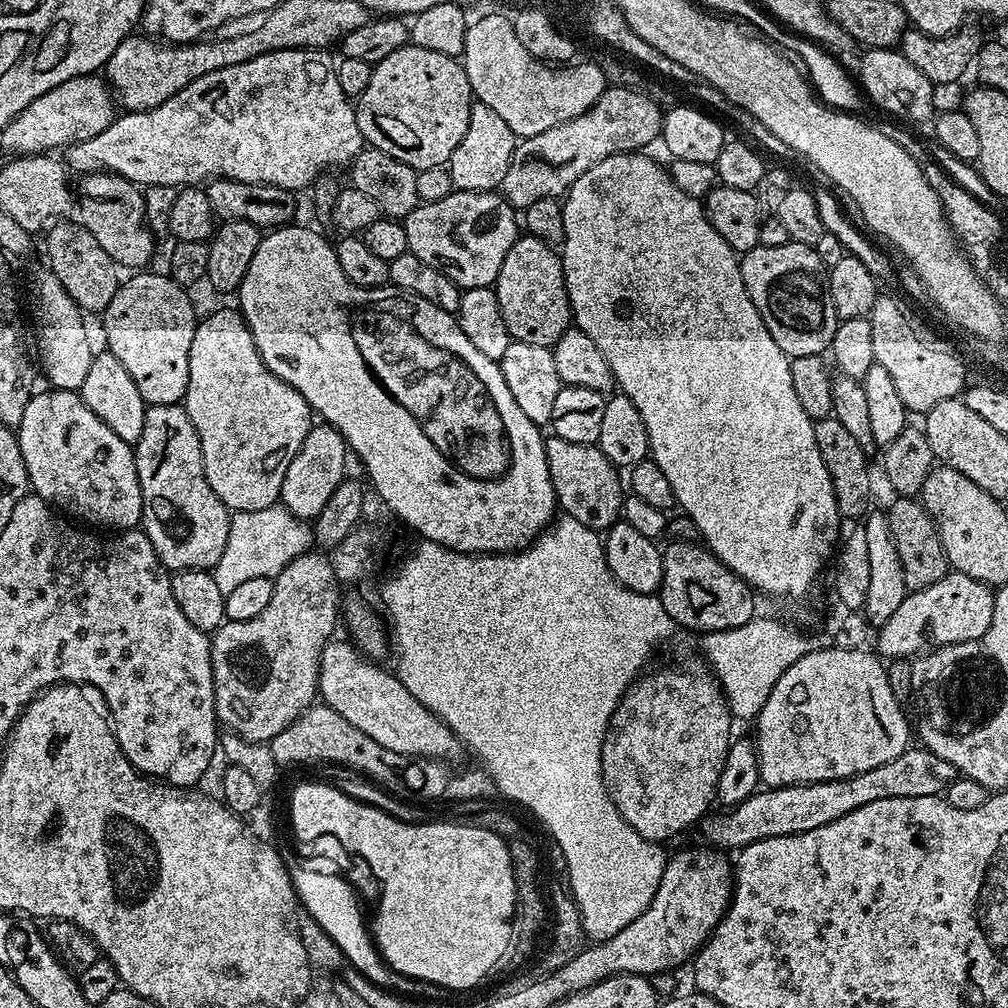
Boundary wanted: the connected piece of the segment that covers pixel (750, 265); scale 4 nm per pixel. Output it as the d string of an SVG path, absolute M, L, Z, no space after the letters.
M790 242L786 246L757 246L740 256L742 282L748 288L754 306L758 306L758 314L762 314L766 330L770 330L770 338L774 338L774 342L778 342L778 346L790 358L818 356L831 349L838 321L834 310L834 298L830 298L829 271L811 244Z

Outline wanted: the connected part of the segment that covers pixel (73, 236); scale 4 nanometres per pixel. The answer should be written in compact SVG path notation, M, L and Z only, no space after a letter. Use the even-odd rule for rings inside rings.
M64 222L53 223L46 232L48 237L44 240L44 252L48 255L47 267L56 275L58 282L62 282L66 294L74 298L81 312L102 314L106 306L110 306L110 298L114 298L122 283L118 265L112 261L110 254L106 254L106 250L102 250L102 246L98 246L94 234L90 234L83 224L60 223Z

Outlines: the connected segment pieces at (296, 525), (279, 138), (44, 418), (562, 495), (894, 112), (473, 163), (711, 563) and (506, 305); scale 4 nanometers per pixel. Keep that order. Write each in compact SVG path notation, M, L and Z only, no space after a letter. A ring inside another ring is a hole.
M273 506L266 510L232 512L231 518L226 550L222 550L222 558L214 569L218 590L222 590L224 596L228 596L230 590L237 588L241 582L247 582L249 578L276 577L286 565L294 562L294 558L313 547L313 525L290 514L290 510L282 506Z
M287 48L277 52L267 52L258 58L250 58L246 62L238 62L238 66L226 66L222 70L202 74L202 78L190 82L190 86L178 90L178 94L166 98L162 106L154 106L154 110L145 112L124 112L113 118L110 126L102 130L102 134L94 134L94 138L86 138L86 142L68 145L66 149L67 167L76 174L112 172L115 176L126 178L137 186L170 186L179 189L181 186L200 186L214 180L237 180L251 184L278 186L293 194L299 193L299 188L311 189L322 174L329 170L336 170L332 168L338 167L339 164L351 165L352 159L366 146L362 130L358 130L358 118L353 101L346 94L342 94L336 64L328 55L327 51L318 48Z
M46 388L44 392L37 391L33 393L31 399L27 402L26 410L23 411L22 422L16 426L16 433L19 450L23 456L23 464L26 466L26 474L28 475L28 483L31 491L35 493L35 495L42 497L47 504L51 504L53 509L63 510L69 517L77 516L77 518L72 517L77 521L85 520L85 522L80 521L85 525L99 526L104 530L132 530L139 525L140 515L142 514L142 490L138 486L135 451L130 444L123 442L122 438L118 437L118 434L114 434L114 430L110 430L110 428L86 406L84 400L79 396L79 393L53 388Z
M549 435L544 442L546 450L546 470L550 470L550 482L554 486L554 494L559 511L570 518L578 518L582 526L590 526L595 532L603 533L621 519L624 510L626 484L615 464L602 454L596 444L568 444L566 438Z
M870 48L863 54L865 56L860 60L858 84L863 95L871 103L873 100L884 111L884 114L899 118L901 121L908 119L931 121L933 119L934 85L926 78L926 74L922 74L922 70L918 70L918 66L914 66L914 62L910 62L910 58L904 56L903 51L896 48ZM896 116L901 116L901 118Z
M479 102L473 103L470 110L470 126L466 126L466 135L458 142L458 150L446 165L453 189L462 192L491 192L499 189L506 178L506 170L510 170L510 158L514 154L518 137L512 133L506 121L490 106Z
M673 539L671 543L663 549L664 577L658 595L662 606L666 606L666 614L670 614L676 625L681 629L693 628L696 634L721 632L746 626L757 615L757 593L713 552L696 542Z
M521 235L510 246L510 254L506 254L502 270L498 270L494 291L498 310L502 310L502 322L506 322L513 340L551 348L573 323L561 253L536 236Z

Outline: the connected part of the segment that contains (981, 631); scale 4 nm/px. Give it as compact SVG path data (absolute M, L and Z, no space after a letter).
M949 570L941 580L934 582L934 586L909 592L902 606L898 606L898 610L890 617L890 622L879 625L875 651L881 657L893 661L915 657L931 636L931 643L936 646L961 644L971 640L980 642L984 639L993 614L993 589L980 580Z

